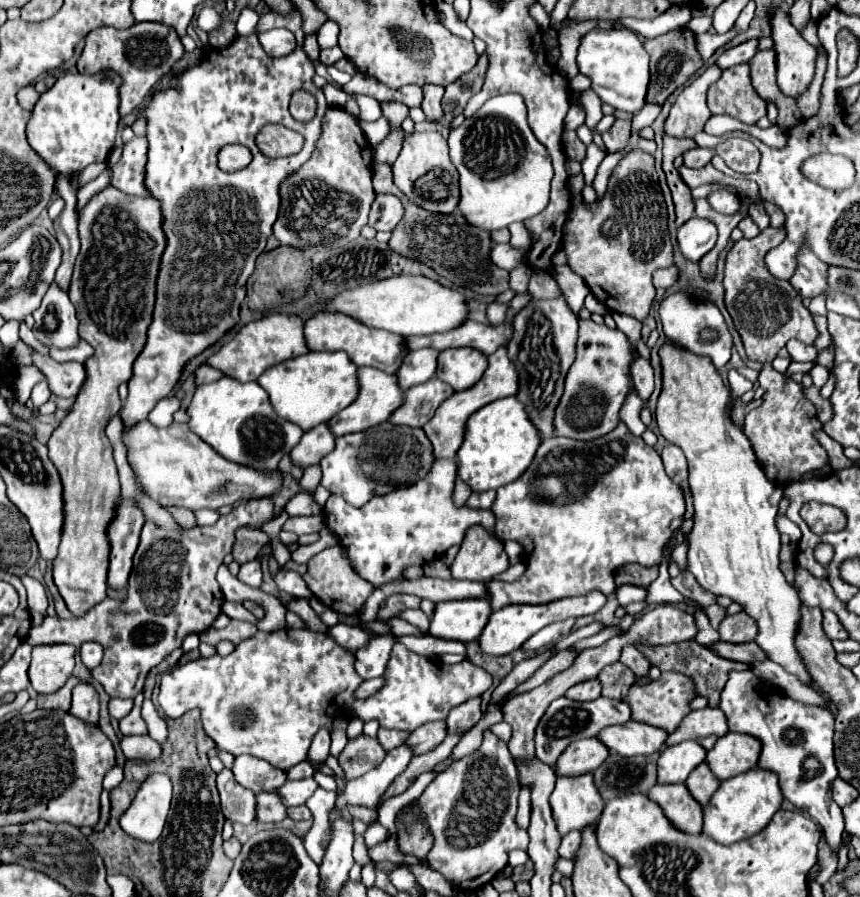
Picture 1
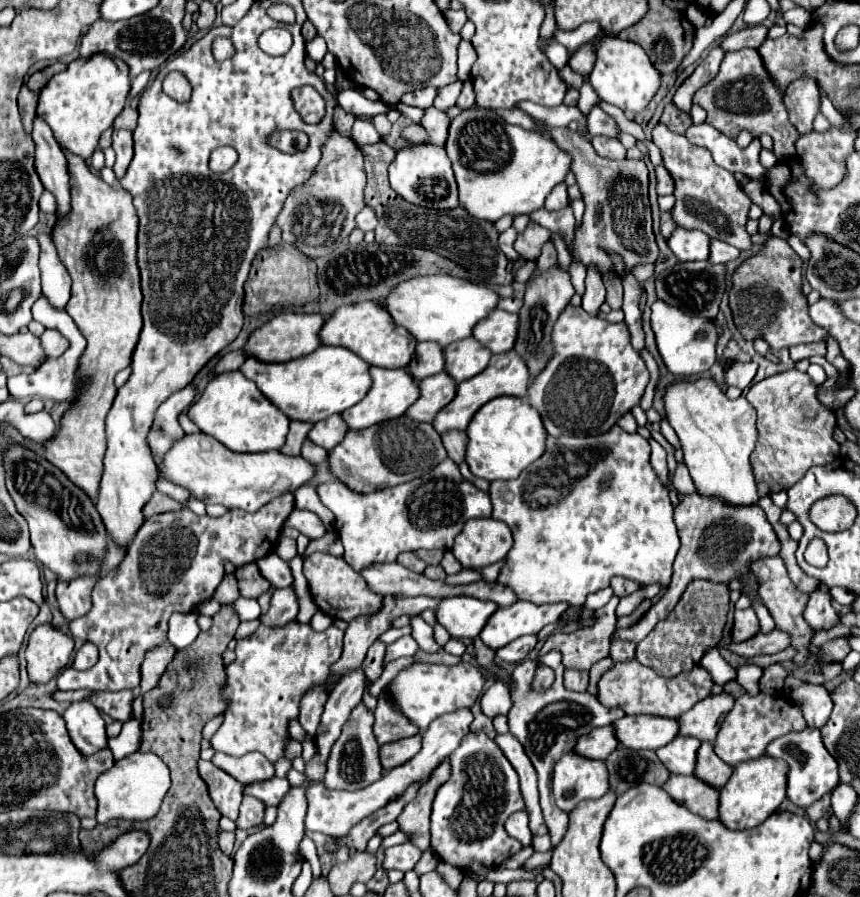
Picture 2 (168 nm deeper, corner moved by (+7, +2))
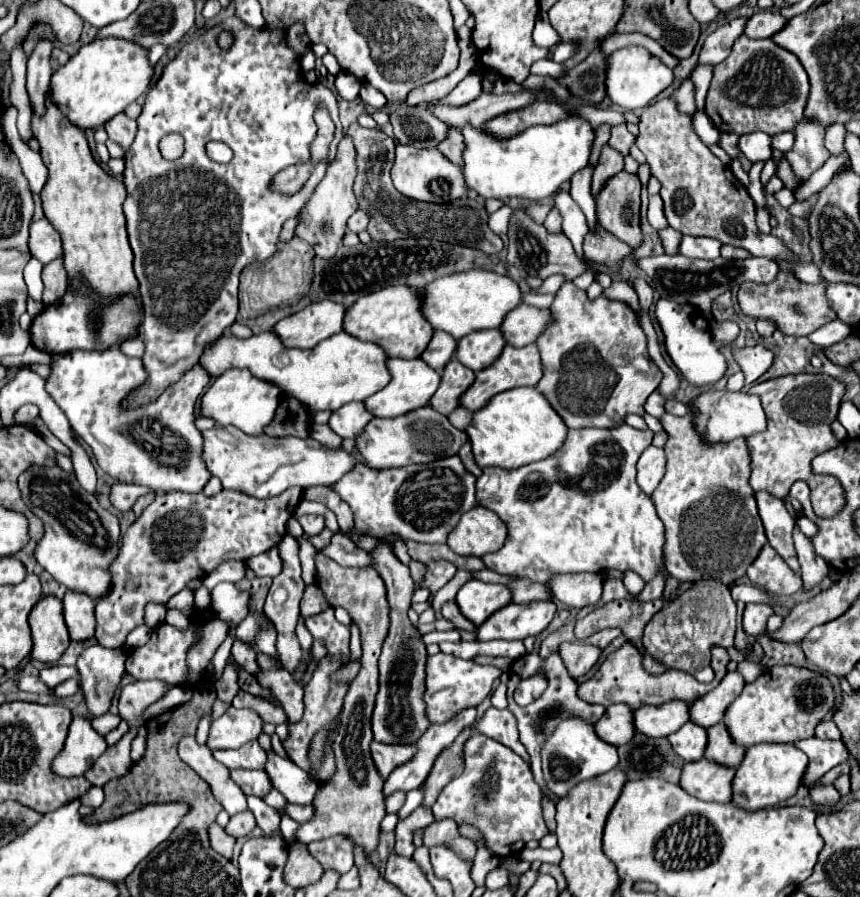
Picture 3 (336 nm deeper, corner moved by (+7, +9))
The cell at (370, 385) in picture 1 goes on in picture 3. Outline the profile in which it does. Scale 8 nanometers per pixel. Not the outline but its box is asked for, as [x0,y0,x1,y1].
[363,358,439,418]

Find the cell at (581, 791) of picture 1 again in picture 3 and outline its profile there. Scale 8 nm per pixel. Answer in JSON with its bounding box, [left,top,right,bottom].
[541,718,619,798]

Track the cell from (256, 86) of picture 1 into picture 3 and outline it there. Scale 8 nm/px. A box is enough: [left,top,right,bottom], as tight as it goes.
[123,16,343,410]

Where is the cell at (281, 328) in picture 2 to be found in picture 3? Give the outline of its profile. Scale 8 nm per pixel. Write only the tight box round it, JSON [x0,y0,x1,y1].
[273,300,345,350]

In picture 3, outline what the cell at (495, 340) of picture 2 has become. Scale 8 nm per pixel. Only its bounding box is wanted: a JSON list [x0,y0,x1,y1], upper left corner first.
[499,302,549,348]

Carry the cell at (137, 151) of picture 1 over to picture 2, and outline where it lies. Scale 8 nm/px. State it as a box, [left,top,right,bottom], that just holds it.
[111,129,133,179]

